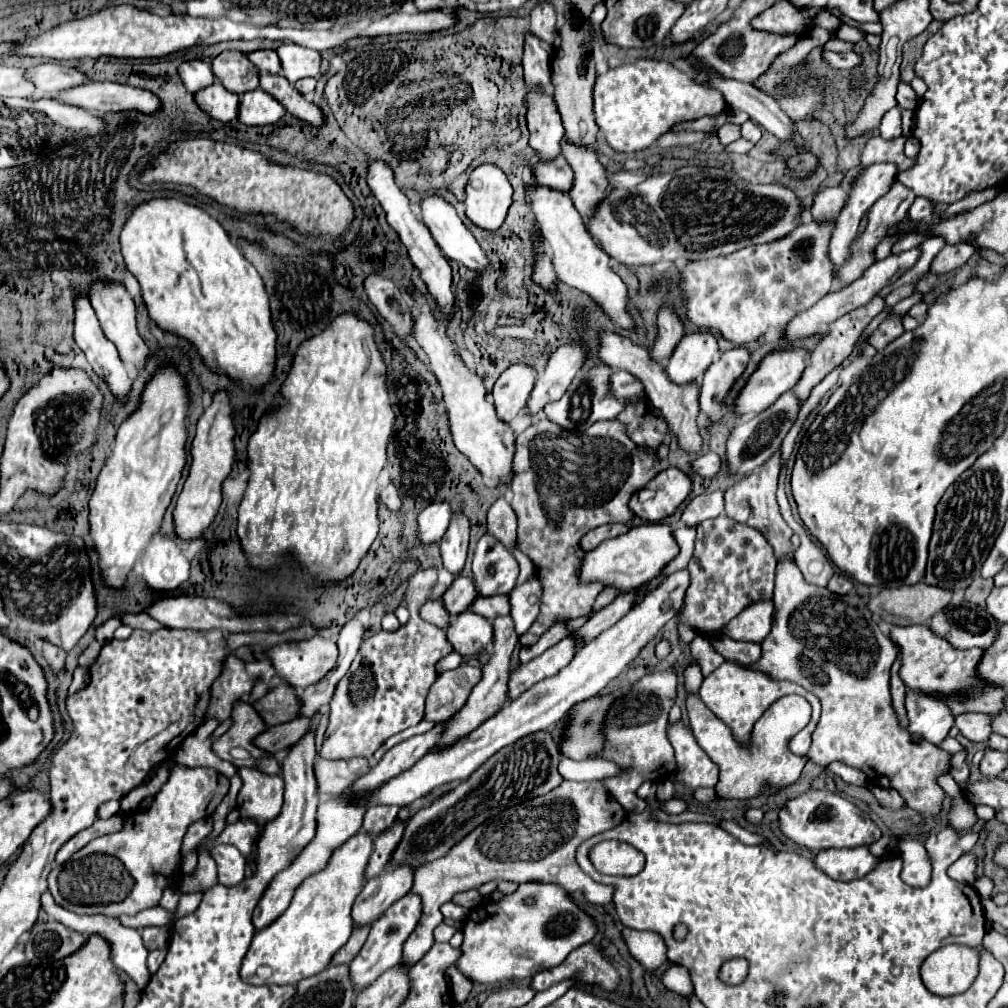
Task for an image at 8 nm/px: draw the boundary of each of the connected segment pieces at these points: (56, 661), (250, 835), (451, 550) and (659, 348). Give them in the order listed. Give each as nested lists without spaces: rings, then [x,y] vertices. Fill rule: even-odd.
[[[44,643],[44,659],[46,659],[48,667],[50,667],[56,675],[58,675],[58,671],[62,671],[62,667],[64,667],[64,657],[66,657],[66,653],[64,653],[62,649]]]
[[[236,821],[232,825],[226,825],[226,829],[220,833],[220,837],[214,839],[210,845],[230,843],[230,845],[238,847],[242,855],[250,855],[258,831],[260,831],[260,827],[252,821]]]
[[[462,511],[452,513],[448,531],[444,533],[444,539],[440,541],[440,553],[442,553],[444,567],[452,575],[458,575],[466,563],[468,533],[470,533],[470,519]]]
[[[662,307],[658,313],[658,339],[652,347],[652,357],[660,363],[666,363],[666,357],[670,357],[682,335],[684,335],[682,319],[676,315],[672,307]]]

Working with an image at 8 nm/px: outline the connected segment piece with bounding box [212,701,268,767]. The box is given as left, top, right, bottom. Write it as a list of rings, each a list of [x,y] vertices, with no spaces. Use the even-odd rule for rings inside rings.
[[[236,701],[234,703],[234,709],[232,709],[232,725],[230,729],[218,737],[214,743],[212,743],[212,751],[216,751],[216,755],[220,759],[226,759],[226,761],[234,761],[234,757],[230,755],[230,749],[234,747],[242,747],[250,753],[250,759],[246,761],[240,761],[236,759],[234,765],[236,767],[252,767],[256,759],[268,755],[266,751],[260,751],[256,749],[256,745],[252,743],[252,739],[264,731],[264,721],[262,717],[254,711],[254,707],[246,701]]]

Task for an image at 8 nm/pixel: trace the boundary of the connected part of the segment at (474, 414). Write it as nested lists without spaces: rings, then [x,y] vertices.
[[[414,293],[414,303],[420,309],[420,315],[414,321],[414,339],[420,343],[424,349],[426,357],[430,359],[432,371],[438,377],[438,383],[444,393],[444,403],[450,415],[450,431],[454,437],[456,447],[470,459],[470,463],[488,479],[494,479],[496,483],[502,483],[502,477],[510,475],[512,477],[512,459],[516,451],[516,437],[508,423],[502,423],[496,417],[494,405],[486,397],[486,389],[460,359],[456,345],[452,339],[446,335],[446,329],[442,329],[440,317],[430,313],[428,299]]]

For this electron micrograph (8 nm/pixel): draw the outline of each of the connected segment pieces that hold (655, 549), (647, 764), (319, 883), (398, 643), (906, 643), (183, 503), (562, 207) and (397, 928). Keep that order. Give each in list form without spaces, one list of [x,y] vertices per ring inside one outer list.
[[[638,525],[632,527],[628,533],[604,541],[600,547],[584,553],[580,565],[580,585],[588,583],[602,583],[604,587],[616,587],[616,591],[628,591],[644,581],[650,581],[658,575],[664,565],[678,555],[678,545],[672,539],[672,529],[668,525]]]
[[[674,671],[652,673],[652,675],[644,675],[626,693],[616,697],[602,727],[604,749],[590,755],[594,759],[612,761],[622,769],[618,775],[602,779],[602,783],[612,793],[612,797],[624,807],[628,815],[638,815],[640,811],[646,809],[646,801],[636,797],[636,789],[644,781],[662,783],[670,779],[672,773],[676,771],[674,749],[666,737],[668,711],[674,705],[676,683],[678,677]]]
[[[364,829],[360,833],[356,833],[352,839],[348,839],[342,847],[338,847],[332,853],[330,863],[320,873],[308,877],[296,889],[292,903],[284,911],[284,915],[280,915],[280,919],[276,919],[276,923],[270,923],[268,927],[264,927],[264,931],[254,933],[250,949],[240,967],[240,977],[252,985],[284,985],[284,983],[296,985],[300,979],[306,979],[306,977],[312,977],[312,975],[324,971],[330,965],[334,953],[348,941],[348,937],[352,933],[350,907],[362,889],[364,867],[368,863],[370,853],[372,853],[372,839]]]
[[[434,569],[418,571],[412,577],[412,581],[408,585],[408,591],[404,595],[404,601],[408,603],[408,609],[410,609],[410,621],[394,633],[380,631],[380,633],[364,639],[364,643],[360,645],[358,655],[354,657],[348,673],[338,681],[336,691],[330,699],[330,723],[328,723],[328,729],[326,729],[326,735],[324,735],[320,757],[324,757],[324,759],[352,759],[352,757],[370,759],[374,755],[374,751],[390,735],[396,735],[396,733],[400,733],[400,731],[404,731],[412,725],[418,725],[422,721],[426,693],[428,693],[430,685],[436,681],[434,665],[452,651],[450,643],[446,641],[444,629],[438,629],[436,625],[430,625],[430,623],[422,621],[420,615],[418,615],[418,609],[426,601],[442,597],[446,587],[438,585],[438,587],[432,589],[434,583],[436,583],[436,571]]]
[[[910,625],[910,627],[892,627],[890,639],[900,647],[902,655],[902,667],[900,667],[900,679],[908,689],[922,689],[928,693],[952,693],[952,691],[970,691],[982,689],[974,669],[976,663],[982,657],[982,649],[954,649],[948,645],[948,641],[940,639],[932,631],[928,631],[926,625]]]
[[[224,393],[216,395],[210,407],[204,411],[204,415],[198,421],[198,431],[192,441],[192,465],[190,473],[186,477],[186,483],[182,487],[182,493],[178,495],[176,507],[174,507],[174,535],[190,541],[202,537],[202,533],[212,525],[216,519],[218,507],[222,503],[222,481],[228,477],[234,461],[234,423],[232,423],[232,407]]]
[[[536,185],[526,187],[528,205],[534,213],[534,219],[540,225],[540,231],[546,239],[546,245],[552,251],[552,267],[556,267],[556,275],[560,281],[564,281],[570,287],[576,287],[584,293],[588,293],[596,303],[602,305],[602,309],[610,315],[612,321],[616,321],[620,327],[630,329],[634,323],[626,315],[626,285],[622,279],[610,269],[608,255],[600,249],[600,245],[588,235],[584,227],[584,219],[580,219],[580,213],[576,211],[570,195],[564,195],[564,191],[552,191],[552,187]]]
[[[410,891],[408,895],[404,895],[404,899],[398,899],[396,903],[392,903],[392,907],[388,907],[388,911],[384,915],[380,915],[380,919],[376,923],[372,923],[370,935],[368,935],[364,947],[360,949],[358,959],[354,957],[354,961],[350,963],[350,979],[352,979],[356,993],[364,991],[364,987],[372,985],[384,971],[392,969],[400,961],[402,945],[408,939],[408,935],[414,931],[414,927],[420,919],[420,909],[422,909],[420,897]]]

